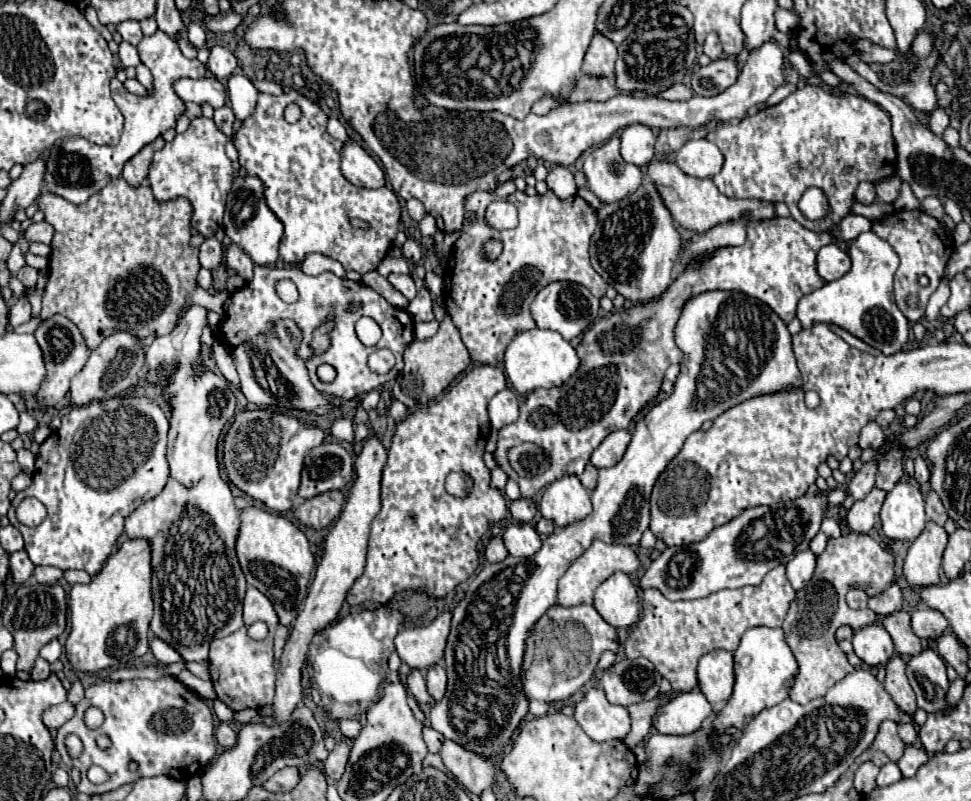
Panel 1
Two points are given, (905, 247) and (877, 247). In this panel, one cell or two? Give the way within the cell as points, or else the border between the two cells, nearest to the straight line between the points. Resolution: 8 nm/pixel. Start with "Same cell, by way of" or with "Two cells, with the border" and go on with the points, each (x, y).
Two cells, with the border (871, 230), (875, 231), (882, 239), (888, 241), (900, 258), (898, 270), (894, 273), (893, 278), (893, 292), (896, 302)

